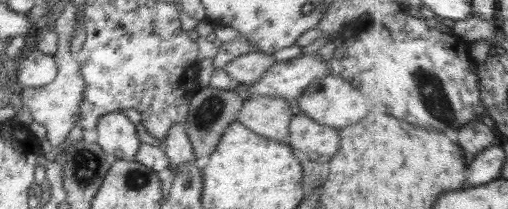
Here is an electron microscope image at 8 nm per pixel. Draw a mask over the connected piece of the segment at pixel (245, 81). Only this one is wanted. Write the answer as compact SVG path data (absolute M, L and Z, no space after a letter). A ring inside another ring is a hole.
M252 50L248 54L231 60L224 70L230 78L239 82L240 87L244 87L259 81L259 78L269 70L269 66L275 62L273 56L259 50L256 52Z

